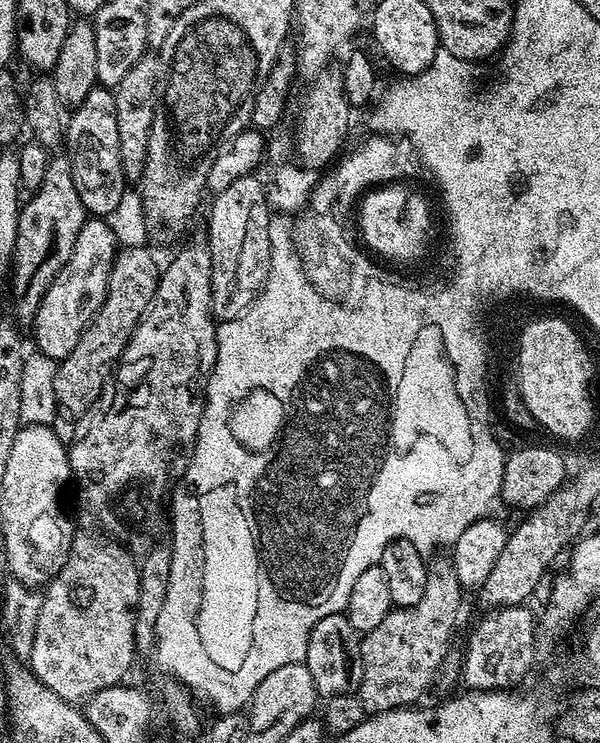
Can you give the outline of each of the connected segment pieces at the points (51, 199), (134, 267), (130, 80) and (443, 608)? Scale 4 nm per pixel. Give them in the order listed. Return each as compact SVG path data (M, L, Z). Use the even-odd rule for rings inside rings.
M56 154L46 166L46 178L42 186L23 201L18 218L18 236L14 241L16 249L12 252L12 313L17 321L24 317L24 312L36 312L50 290L50 282L58 278L62 266L78 242L78 230L82 230L86 213L78 190L74 190L74 178L70 170L67 155Z
M121 247L116 253L116 265L112 267L106 298L98 314L89 322L87 330L78 338L78 346L70 350L65 360L59 361L54 378L54 394L57 408L54 427L64 445L71 445L78 435L76 419L89 415L88 407L105 395L114 369L124 355L124 347L130 342L134 330L144 319L152 299L158 290L161 265L144 248ZM104 392L104 393L103 393ZM88 412L88 413L87 413Z
M145 54L141 60L134 62L126 78L122 78L122 82L118 82L118 86L114 89L114 106L118 118L118 146L125 181L139 181L144 174L146 154L150 146L150 130L154 122L156 97L159 91L160 62L152 54Z
M444 558L444 560L431 561L428 564L428 585L426 590L422 594L422 599L414 606L409 608L397 608L393 607L390 614L386 614L386 618L382 618L382 623L379 626L374 626L374 630L363 633L360 638L360 653L362 654L362 682L360 683L358 689L358 695L362 706L364 707L365 713L375 714L377 712L392 712L395 708L407 708L409 706L415 705L416 700L428 687L432 684L432 679L435 678L436 672L438 673L443 669L445 660L449 659L450 652L448 652L448 643L452 640L452 631L456 628L456 619L460 616L460 595L462 595L462 589L458 578L454 574L452 569L451 559Z

